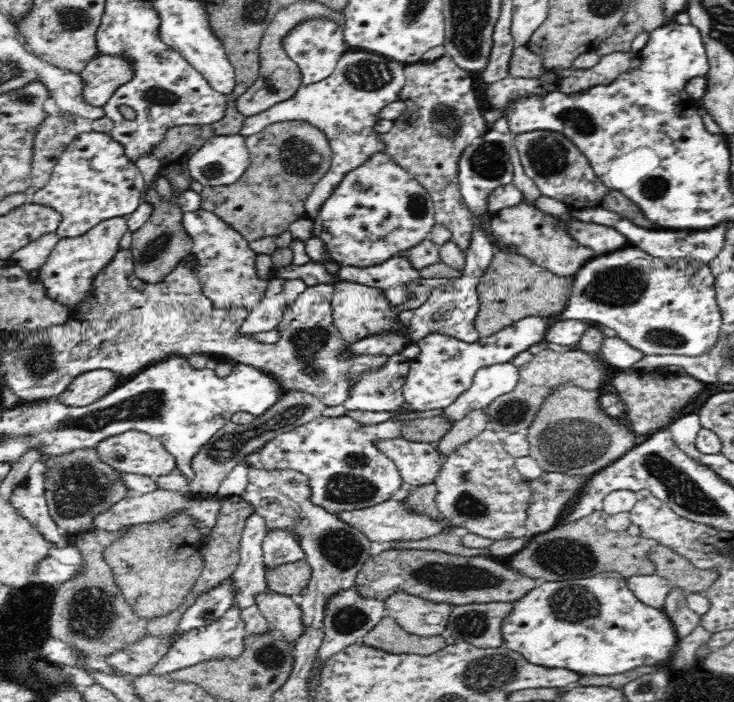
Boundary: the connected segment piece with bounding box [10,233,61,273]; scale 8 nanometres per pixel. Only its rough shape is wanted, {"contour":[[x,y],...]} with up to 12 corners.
{"contour":[[56,233],[40,236],[10,260],[35,273],[48,261],[60,240]]}

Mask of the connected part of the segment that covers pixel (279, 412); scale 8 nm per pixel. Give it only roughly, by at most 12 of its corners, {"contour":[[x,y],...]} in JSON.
{"contour":[[287,391],[259,417],[228,421],[192,458],[188,491],[216,497],[222,480],[273,437],[327,406]]}

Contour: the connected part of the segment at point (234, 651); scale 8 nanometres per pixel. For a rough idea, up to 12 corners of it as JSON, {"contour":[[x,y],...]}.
{"contour":[[240,607],[176,633],[152,673],[169,674],[244,652]]}

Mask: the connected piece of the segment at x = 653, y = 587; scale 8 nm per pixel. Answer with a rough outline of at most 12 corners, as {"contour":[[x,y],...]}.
{"contour":[[656,573],[628,577],[638,600],[663,608],[672,588]]}

